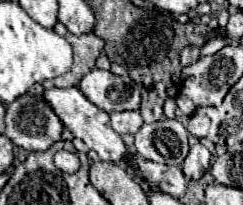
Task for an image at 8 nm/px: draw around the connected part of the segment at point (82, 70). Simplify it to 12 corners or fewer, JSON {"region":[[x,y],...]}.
{"region":[[95,34],[69,38],[73,66],[43,82],[43,88],[71,88],[95,70],[103,40]]}

